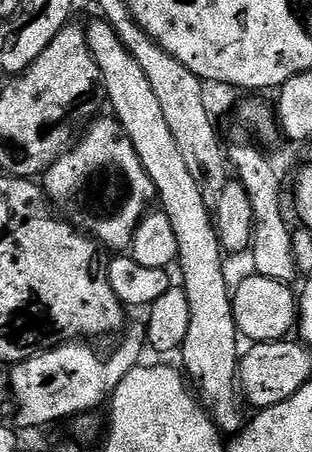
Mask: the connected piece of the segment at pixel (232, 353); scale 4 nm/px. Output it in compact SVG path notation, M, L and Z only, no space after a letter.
M97 21L87 24L86 30L92 56L100 69L106 99L108 95L112 102L111 114L130 137L156 190L159 210L170 217L174 238L178 240L178 268L184 278L184 292L190 300L190 330L186 332L182 348L183 370L213 423L221 432L239 433L244 430L246 422L246 403L238 386L242 336L236 330L232 308L234 291L230 283L228 287L228 279L224 276L226 252L220 246L213 212L206 205L202 189L198 189L182 152L178 150L178 141L174 141L174 133L170 133L170 125L166 125L162 105L158 105L158 97L154 97L154 89L150 89L150 81L146 81L142 65L138 65L138 61L124 48L118 33L114 33L108 23Z

